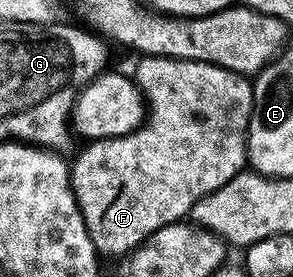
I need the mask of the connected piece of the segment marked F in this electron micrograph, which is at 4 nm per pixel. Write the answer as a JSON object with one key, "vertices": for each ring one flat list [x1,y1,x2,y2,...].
{"vertices":[[148,55,138,60,140,63,133,70,135,84,143,92,143,98,147,104,147,117,143,120,142,125,133,133,113,137,112,139,97,139,86,144,87,147,79,156,76,157,75,163,70,164,71,188,75,194,77,205,81,209,81,217,85,221,85,229,93,241,96,252,100,256,120,255,126,257,131,254,134,247,139,247,157,229,161,229,170,223,178,223,186,220,190,216,193,205,201,197,221,189,231,180,235,174,244,170,247,163,247,126,251,116,251,84,252,80,245,75,238,75,224,67,218,67,205,61,189,61,188,59,170,59,160,55]]}

